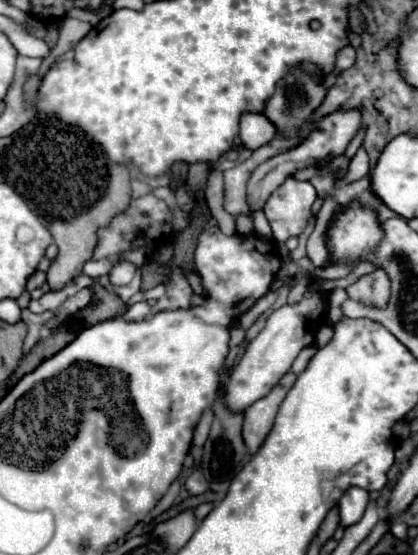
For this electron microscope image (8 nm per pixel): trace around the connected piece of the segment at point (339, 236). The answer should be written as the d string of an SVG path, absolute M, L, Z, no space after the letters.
M348 206L334 216L328 230L328 246L332 262L348 262L360 258L366 250L372 250L382 238L382 228L372 210L360 206Z

